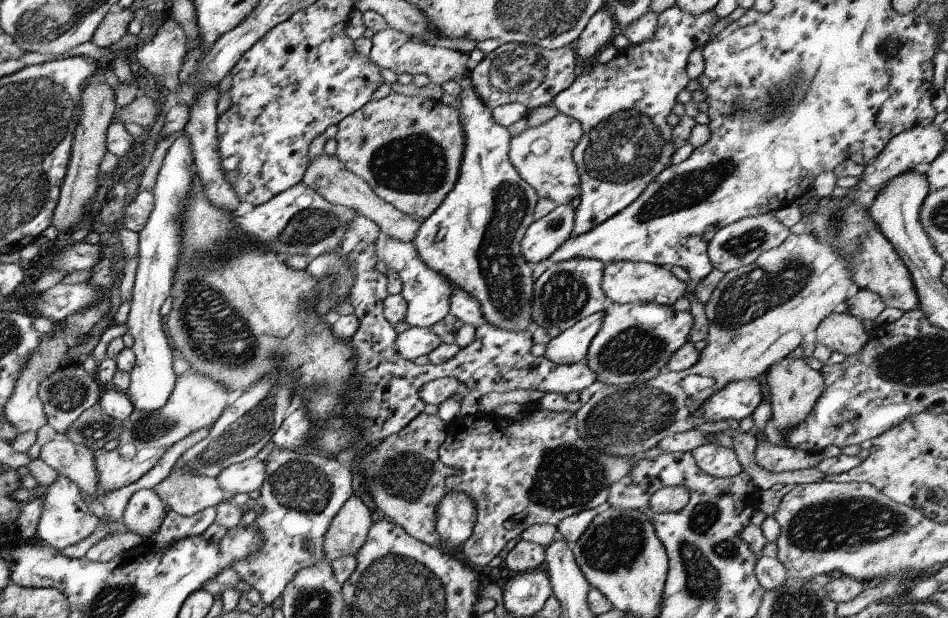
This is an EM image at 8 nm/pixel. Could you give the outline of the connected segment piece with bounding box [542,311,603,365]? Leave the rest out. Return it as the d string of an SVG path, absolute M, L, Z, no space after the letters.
M603 311L578 320L562 330L545 345L543 358L558 365L570 365L584 361L591 339L599 330Z

